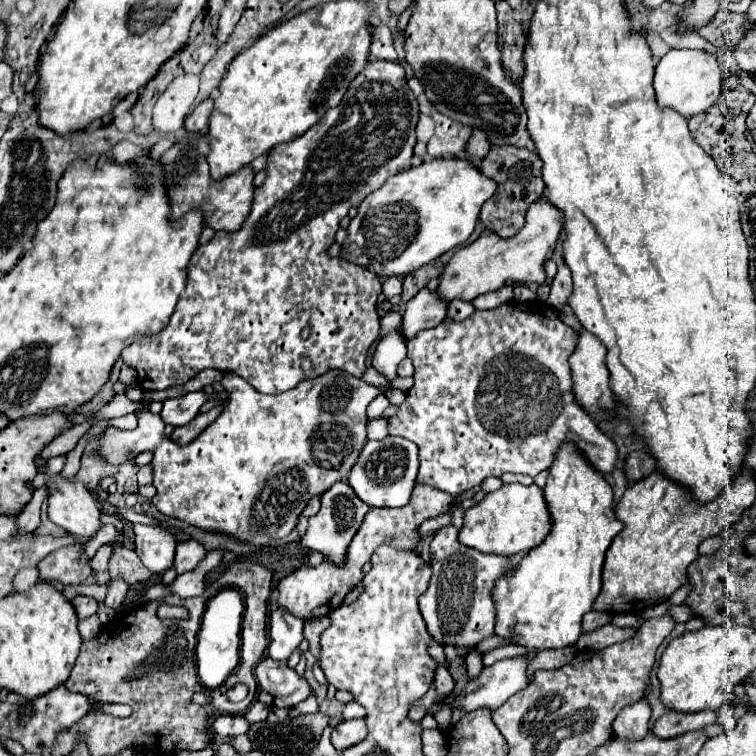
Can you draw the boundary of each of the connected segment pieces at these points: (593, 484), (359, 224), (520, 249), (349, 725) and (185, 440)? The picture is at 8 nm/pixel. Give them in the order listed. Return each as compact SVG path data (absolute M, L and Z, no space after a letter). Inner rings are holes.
M564 445L556 455L544 487L544 499L552 515L552 531L508 575L500 577L492 589L496 603L494 633L526 647L530 655L578 641L582 617L592 609L600 593L606 549L616 533L622 531L622 523L614 517L610 485L572 445Z
M432 159L430 163L422 163L418 167L410 167L408 171L394 175L380 189L372 191L368 199L358 207L358 215L350 221L346 229L348 237L342 243L342 257L350 263L362 265L378 277L404 277L422 265L438 259L446 251L464 243L478 221L480 207L486 199L496 193L496 183L484 177L472 163L464 159Z
M544 197L534 201L528 211L526 211L526 223L524 227L510 239L500 239L492 231L484 231L474 243L466 245L464 249L456 251L452 259L448 261L442 281L438 287L438 293L442 299L452 301L452 299L464 299L472 301L474 297L496 291L508 283L514 281L534 281L534 283L544 283L546 273L544 273L544 261L552 257L556 239L562 231L562 219L560 211L554 209Z
M352 719L352 721L342 721L334 727L332 731L332 745L336 751L344 751L360 741L366 739L366 721L364 719Z
M218 403L218 405L212 407L208 413L198 413L188 425L182 425L182 427L174 429L174 433L170 435L170 439L172 439L174 443L178 443L178 445L188 445L190 441L194 441L194 439L222 413L222 409L224 409L224 405Z

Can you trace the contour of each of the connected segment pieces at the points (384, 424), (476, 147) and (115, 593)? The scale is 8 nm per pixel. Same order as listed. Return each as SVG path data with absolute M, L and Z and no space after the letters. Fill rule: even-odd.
M372 419L368 421L368 439L384 439L388 437L388 419Z
M474 131L474 135L470 137L470 141L468 141L468 153L470 155L474 155L474 157L478 157L478 159L482 159L484 155L486 155L486 151L490 149L490 143L486 141L486 135L484 135L484 131Z
M114 577L110 583L108 583L108 595L106 595L106 605L110 607L120 607L124 597L126 597L126 591L128 591L128 583L122 579L122 577Z

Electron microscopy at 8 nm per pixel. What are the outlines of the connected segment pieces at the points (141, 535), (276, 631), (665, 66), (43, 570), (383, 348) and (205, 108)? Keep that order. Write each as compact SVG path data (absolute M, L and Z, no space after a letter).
M134 523L132 527L136 533L136 553L142 559L144 567L154 575L162 575L164 571L168 571L174 561L174 537L166 529L154 525Z
M276 607L270 613L270 645L268 655L276 661L286 661L290 653L300 645L302 641L302 629L304 619L292 615L284 607Z
M672 49L660 59L660 63L656 67L656 75L654 75L656 101L660 107L678 111L682 117L692 117L692 115L704 113L720 97L722 73L724 71L718 65L718 61L704 51Z
M82 543L52 551L44 561L38 563L42 581L60 581L62 585L80 585L92 575L90 561L84 555Z
M394 329L378 341L376 351L372 355L372 367L390 381L396 377L396 367L404 357L406 357L406 337L400 329Z
M206 99L202 101L194 111L192 115L184 121L184 129L190 131L190 133L200 133L208 127L208 117L212 113L212 99Z

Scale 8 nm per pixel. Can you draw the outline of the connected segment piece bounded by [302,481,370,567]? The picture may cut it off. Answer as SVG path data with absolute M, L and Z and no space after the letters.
M338 481L334 483L322 497L322 507L320 511L310 517L308 521L308 529L306 535L302 537L302 545L310 551L318 551L324 555L326 561L332 561L336 567L344 565L344 555L348 549L348 543L352 541L352 537L356 535L356 531L360 529L360 523L364 521L364 515L368 513L368 505L364 501L360 501L356 497L356 493L352 491L352 487L346 481Z

